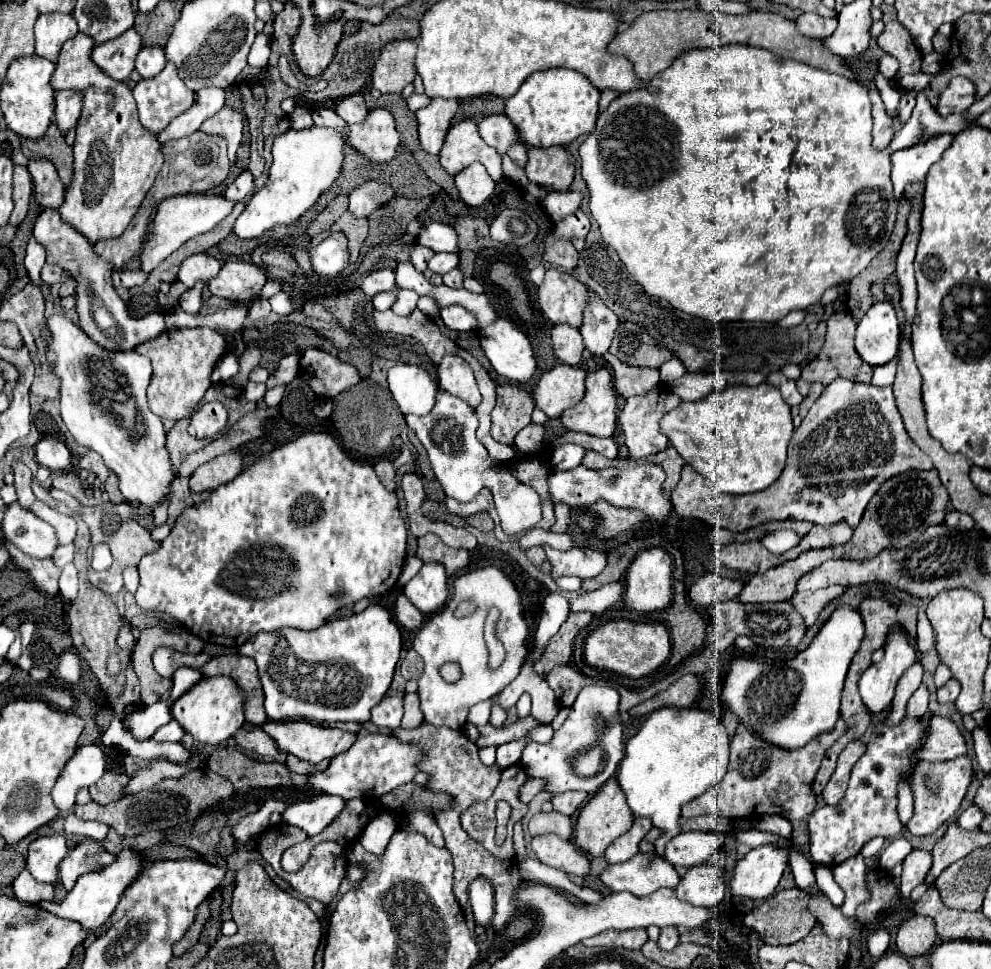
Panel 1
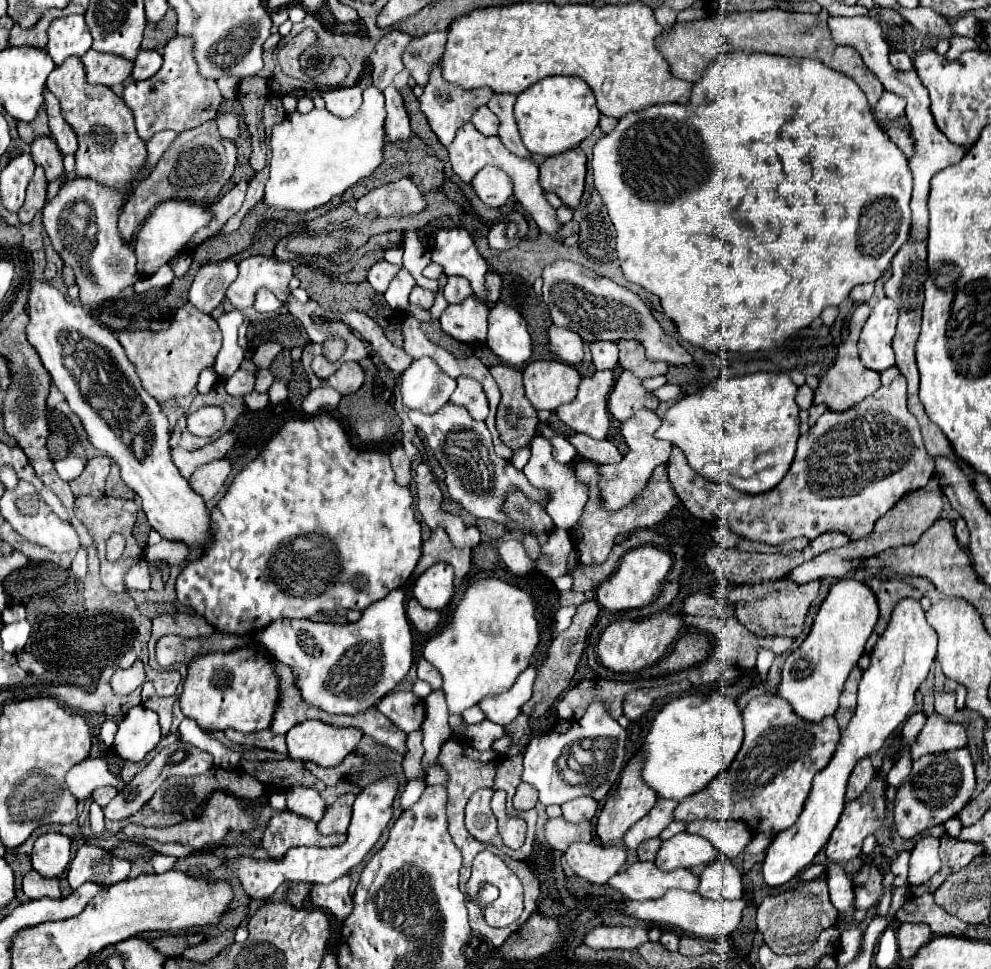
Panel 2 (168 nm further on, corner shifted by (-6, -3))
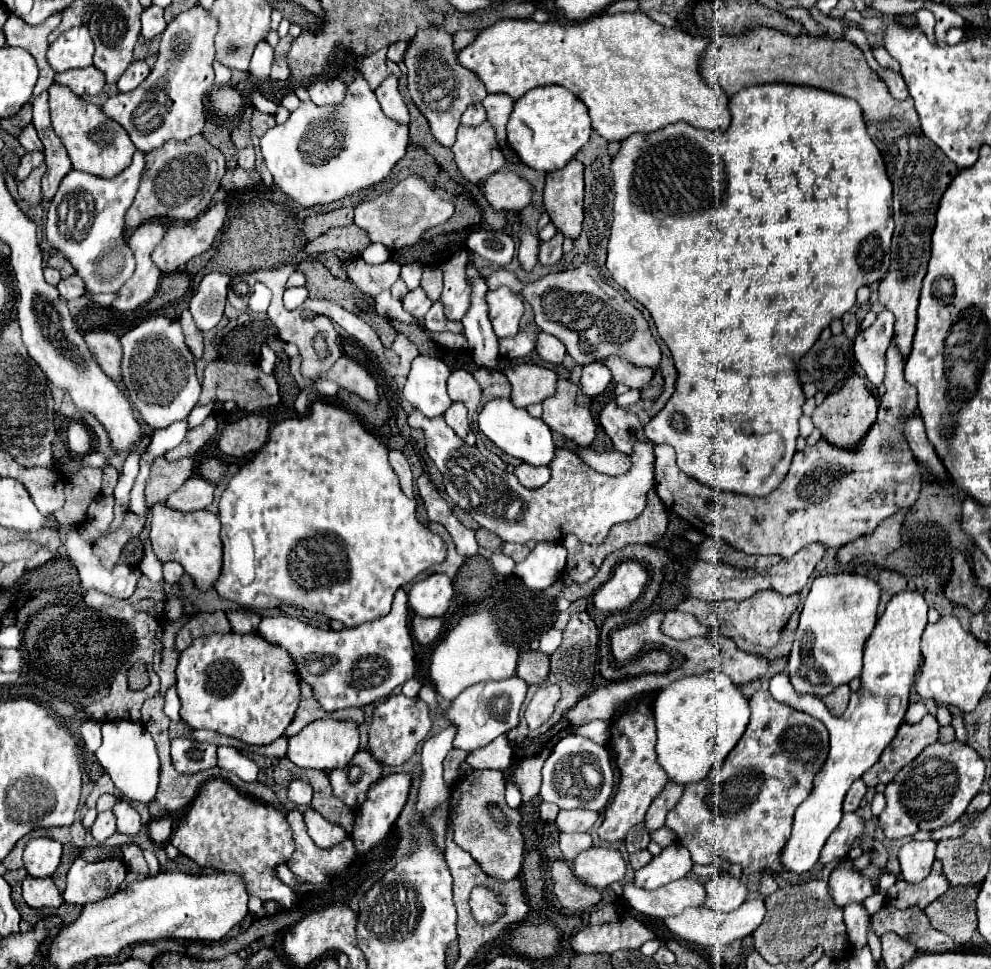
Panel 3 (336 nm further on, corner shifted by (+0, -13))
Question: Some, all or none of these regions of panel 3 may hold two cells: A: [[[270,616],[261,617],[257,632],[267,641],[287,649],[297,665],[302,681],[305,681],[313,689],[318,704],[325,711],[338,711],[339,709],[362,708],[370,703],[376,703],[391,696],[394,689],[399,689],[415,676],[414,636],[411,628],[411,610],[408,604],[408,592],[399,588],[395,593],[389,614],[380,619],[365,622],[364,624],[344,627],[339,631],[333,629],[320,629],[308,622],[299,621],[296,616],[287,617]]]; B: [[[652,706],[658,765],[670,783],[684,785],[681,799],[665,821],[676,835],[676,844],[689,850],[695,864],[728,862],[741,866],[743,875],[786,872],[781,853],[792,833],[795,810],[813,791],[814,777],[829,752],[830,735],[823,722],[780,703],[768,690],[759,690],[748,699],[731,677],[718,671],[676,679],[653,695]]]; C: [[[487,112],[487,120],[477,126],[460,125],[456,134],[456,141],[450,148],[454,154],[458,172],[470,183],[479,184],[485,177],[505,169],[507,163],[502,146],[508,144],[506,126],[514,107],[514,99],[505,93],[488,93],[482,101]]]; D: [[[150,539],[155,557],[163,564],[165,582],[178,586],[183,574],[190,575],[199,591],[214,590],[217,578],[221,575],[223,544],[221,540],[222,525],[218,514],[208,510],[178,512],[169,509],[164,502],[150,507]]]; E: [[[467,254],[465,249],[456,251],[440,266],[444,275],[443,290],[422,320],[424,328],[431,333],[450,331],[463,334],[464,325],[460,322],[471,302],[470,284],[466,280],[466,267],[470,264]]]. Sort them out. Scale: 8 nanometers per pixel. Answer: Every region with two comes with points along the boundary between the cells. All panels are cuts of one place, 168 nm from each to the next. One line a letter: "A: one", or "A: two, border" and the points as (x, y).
A: one
B: two, border (749, 699), (750, 715), (740, 739), (721, 762), (703, 779), (687, 783), (684, 786)
C: two, border (487, 119), (493, 126), (497, 142), (501, 146)
D: two, border (162, 563), (176, 561), (182, 567), (184, 573)
E: two, border (439, 298), (443, 308), (442, 312), (450, 320), (457, 320), (459, 322)

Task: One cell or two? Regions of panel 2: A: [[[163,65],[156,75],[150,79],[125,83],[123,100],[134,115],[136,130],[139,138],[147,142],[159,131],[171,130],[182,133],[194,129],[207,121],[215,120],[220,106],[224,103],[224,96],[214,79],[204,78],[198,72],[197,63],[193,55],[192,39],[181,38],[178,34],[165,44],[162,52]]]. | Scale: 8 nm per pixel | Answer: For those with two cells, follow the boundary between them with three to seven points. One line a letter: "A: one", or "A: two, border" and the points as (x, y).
A: one

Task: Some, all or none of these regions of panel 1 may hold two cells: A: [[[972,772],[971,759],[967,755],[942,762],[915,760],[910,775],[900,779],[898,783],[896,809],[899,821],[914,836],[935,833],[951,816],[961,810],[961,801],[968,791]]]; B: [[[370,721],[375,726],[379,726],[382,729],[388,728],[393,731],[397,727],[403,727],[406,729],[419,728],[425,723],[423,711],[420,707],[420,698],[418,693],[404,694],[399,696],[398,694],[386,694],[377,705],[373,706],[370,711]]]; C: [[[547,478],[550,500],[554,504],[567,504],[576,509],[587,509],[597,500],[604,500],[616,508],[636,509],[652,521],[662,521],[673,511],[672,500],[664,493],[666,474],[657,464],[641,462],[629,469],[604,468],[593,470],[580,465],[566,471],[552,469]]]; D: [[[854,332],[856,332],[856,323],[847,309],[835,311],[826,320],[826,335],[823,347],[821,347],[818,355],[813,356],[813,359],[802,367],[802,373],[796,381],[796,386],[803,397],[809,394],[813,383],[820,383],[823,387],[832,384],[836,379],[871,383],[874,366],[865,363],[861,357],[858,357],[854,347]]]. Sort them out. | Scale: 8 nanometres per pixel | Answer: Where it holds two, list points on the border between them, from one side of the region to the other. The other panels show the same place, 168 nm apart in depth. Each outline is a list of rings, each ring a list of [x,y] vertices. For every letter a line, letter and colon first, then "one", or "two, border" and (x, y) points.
A: two, border (907, 777), (911, 790), (913, 810), (906, 825)
B: two, border (404, 696), (403, 715), (400, 726)
C: one
D: one

